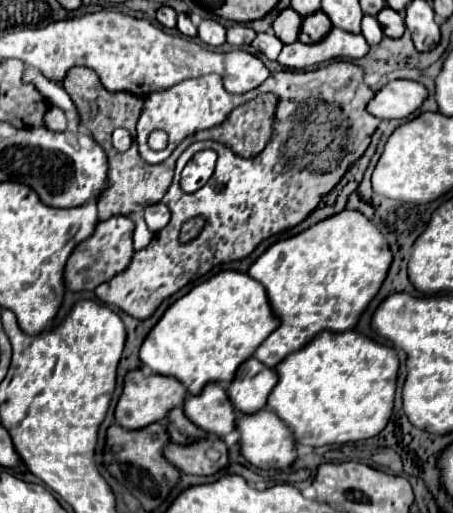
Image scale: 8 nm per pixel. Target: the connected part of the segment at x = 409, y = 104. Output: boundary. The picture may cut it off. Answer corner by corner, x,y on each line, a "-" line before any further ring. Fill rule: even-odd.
392,80
380,92
376,92
372,102
368,104
368,112
376,118
404,120
412,112
416,112
426,98
428,90
420,82

